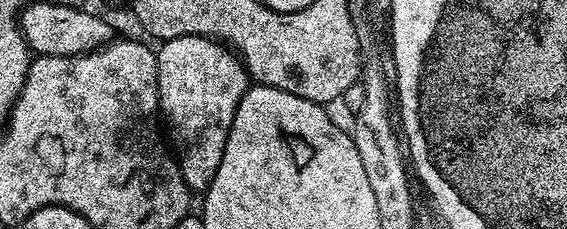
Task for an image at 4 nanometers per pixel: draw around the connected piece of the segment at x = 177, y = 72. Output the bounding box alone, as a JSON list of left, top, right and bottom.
[160,34,248,184]

